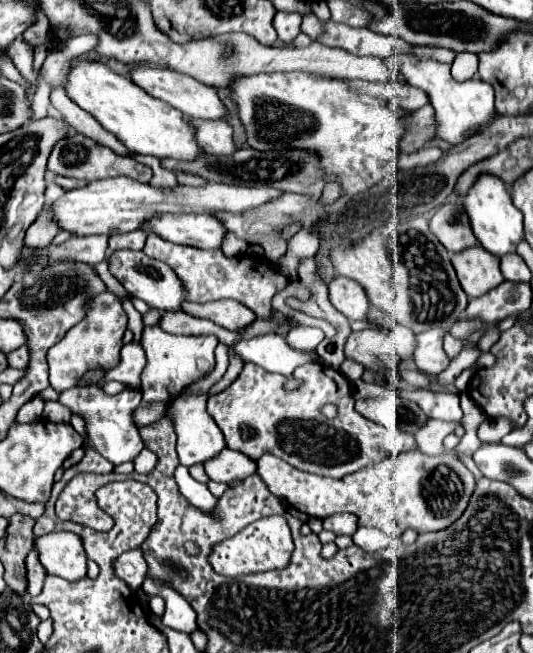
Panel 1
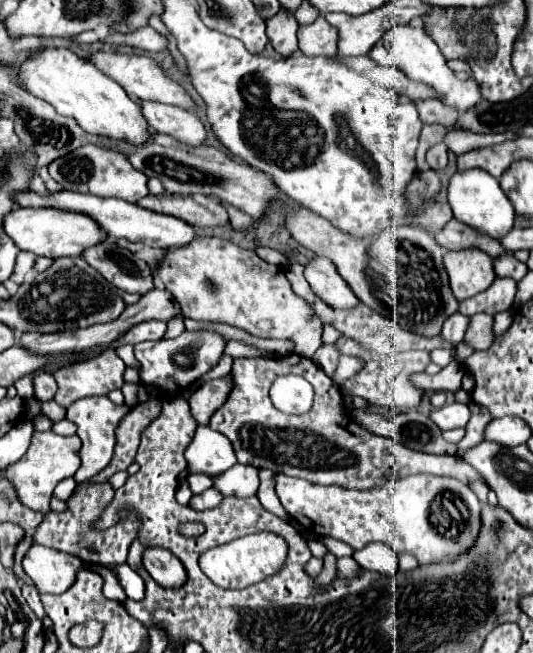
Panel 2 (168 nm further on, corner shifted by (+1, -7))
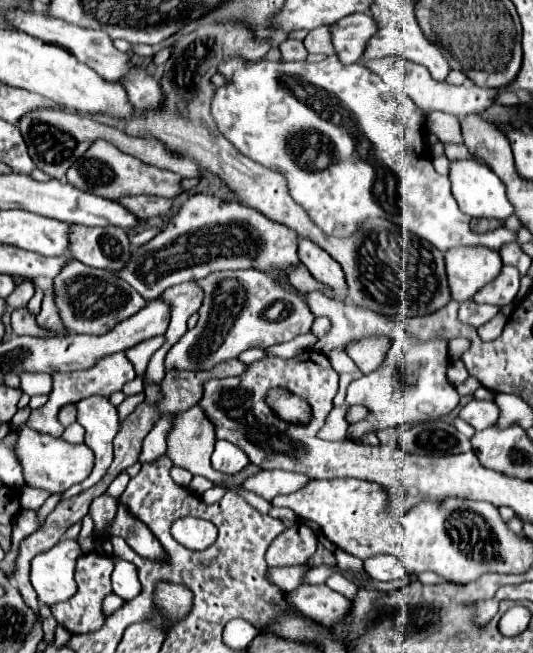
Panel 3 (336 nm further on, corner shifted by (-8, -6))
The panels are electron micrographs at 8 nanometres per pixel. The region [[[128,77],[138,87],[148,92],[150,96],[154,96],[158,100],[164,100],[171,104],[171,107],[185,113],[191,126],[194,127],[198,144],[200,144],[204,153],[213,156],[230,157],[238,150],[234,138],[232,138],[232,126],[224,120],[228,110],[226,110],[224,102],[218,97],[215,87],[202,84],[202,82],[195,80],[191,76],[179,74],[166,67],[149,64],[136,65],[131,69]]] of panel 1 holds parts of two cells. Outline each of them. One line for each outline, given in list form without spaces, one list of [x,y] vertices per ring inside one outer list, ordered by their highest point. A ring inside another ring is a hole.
[[[140,64],[131,69],[128,77],[138,87],[148,92],[150,96],[154,96],[158,100],[164,100],[168,104],[171,104],[171,107],[185,113],[188,119],[206,121],[224,120],[228,114],[228,110],[226,110],[224,102],[218,97],[215,87],[202,84],[199,80],[195,80],[186,74],[179,74],[166,67]]]
[[[189,119],[189,121],[191,126],[194,127],[198,144],[200,144],[204,153],[230,157],[238,150],[234,138],[232,138],[232,126],[225,120]]]

